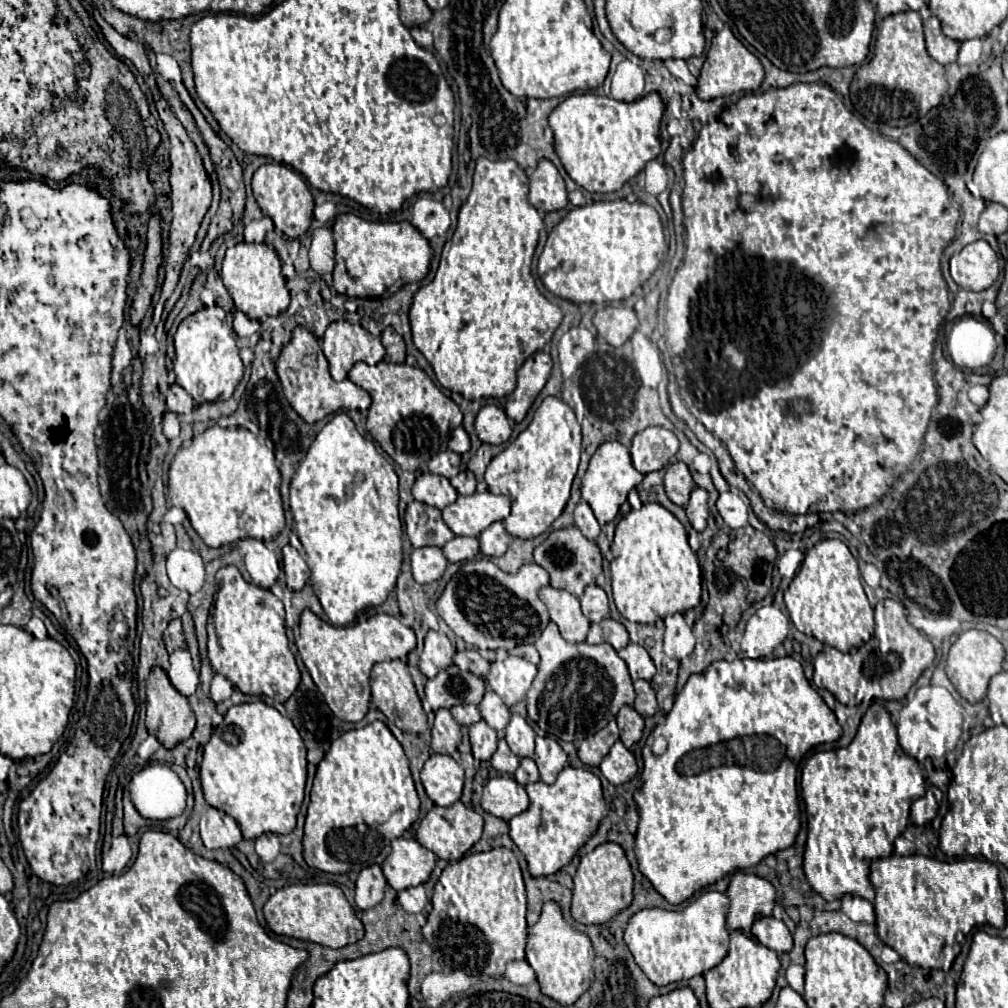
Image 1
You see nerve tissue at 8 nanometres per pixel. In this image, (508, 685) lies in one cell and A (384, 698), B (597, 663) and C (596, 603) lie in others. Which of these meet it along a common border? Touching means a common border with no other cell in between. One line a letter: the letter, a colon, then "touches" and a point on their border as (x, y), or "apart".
A: apart
B: touches (531, 682)
C: apart

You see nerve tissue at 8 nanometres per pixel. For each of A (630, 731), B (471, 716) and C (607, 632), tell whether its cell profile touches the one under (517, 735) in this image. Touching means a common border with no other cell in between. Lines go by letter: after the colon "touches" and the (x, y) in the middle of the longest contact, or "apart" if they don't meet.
A: apart
B: apart
C: apart

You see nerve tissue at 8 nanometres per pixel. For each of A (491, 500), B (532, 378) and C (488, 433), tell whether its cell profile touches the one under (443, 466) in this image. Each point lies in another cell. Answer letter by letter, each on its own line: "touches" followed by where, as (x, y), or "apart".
A: apart
B: apart
C: apart

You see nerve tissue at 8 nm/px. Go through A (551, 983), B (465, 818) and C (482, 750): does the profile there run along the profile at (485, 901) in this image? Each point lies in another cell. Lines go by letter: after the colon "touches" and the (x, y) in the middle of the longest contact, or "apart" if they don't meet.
A: touches (526, 943)
B: touches (458, 859)
C: apart

